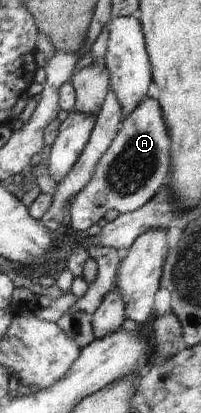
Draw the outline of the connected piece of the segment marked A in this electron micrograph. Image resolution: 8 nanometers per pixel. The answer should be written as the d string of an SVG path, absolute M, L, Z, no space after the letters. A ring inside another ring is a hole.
M156 99L142 100L130 114L119 123L112 142L92 171L86 186L74 196L70 205L70 229L85 231L96 224L104 213L112 208L119 213L128 213L146 204L166 181L170 138L162 120L162 113ZM104 195L104 204L96 203L96 198Z

